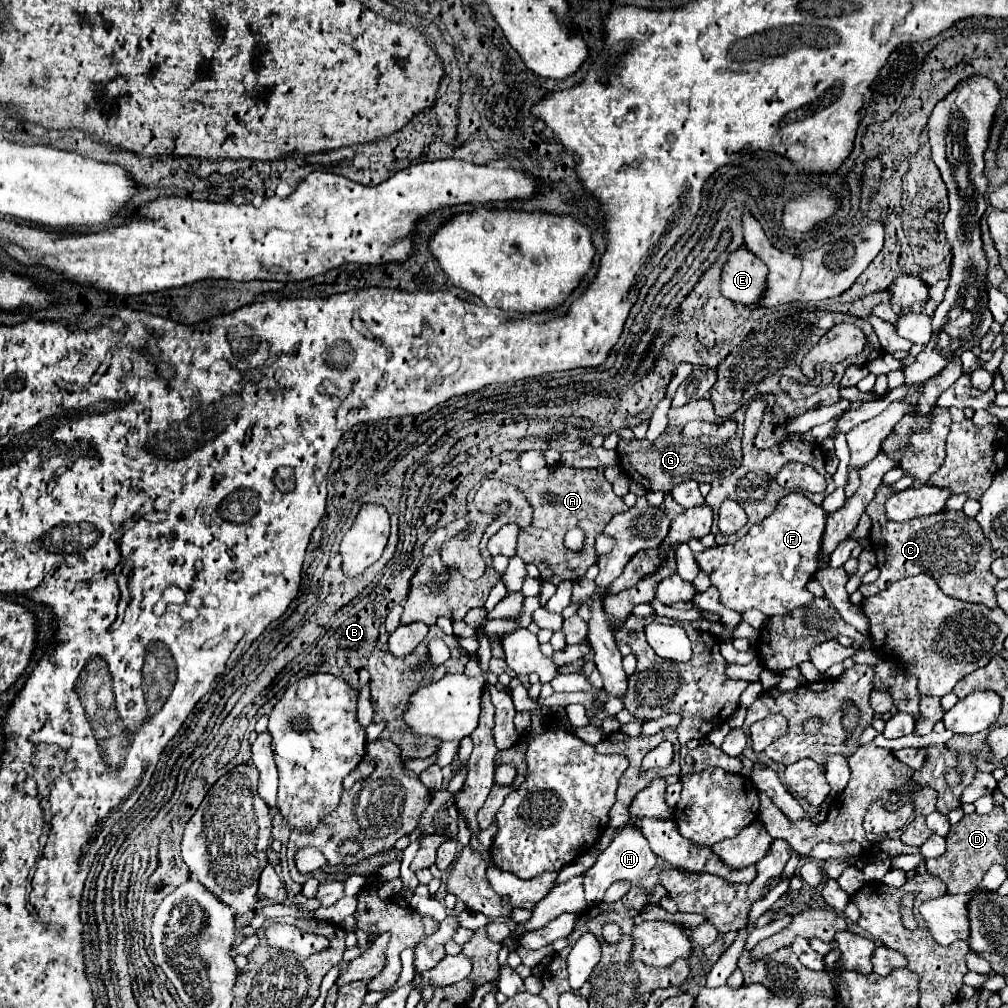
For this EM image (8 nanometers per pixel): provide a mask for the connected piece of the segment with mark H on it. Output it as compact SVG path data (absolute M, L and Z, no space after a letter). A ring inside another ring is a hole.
M625 829L625 833L619 833L613 839L613 843L599 855L597 863L585 871L585 875L583 875L583 889L585 889L587 903L589 905L599 903L603 899L607 887L617 883L617 881L627 881L627 883L643 881L651 873L655 863L657 863L657 857L649 849L649 843L645 841L645 837L641 837L641 833L637 833L635 829Z

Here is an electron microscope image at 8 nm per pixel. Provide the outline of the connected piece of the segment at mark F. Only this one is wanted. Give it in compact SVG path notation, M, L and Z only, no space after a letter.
M793 491L777 503L769 517L755 523L739 541L709 547L693 557L699 569L709 575L711 585L721 593L721 603L725 607L739 613L759 609L767 617L789 615L815 601L805 589L805 583L813 579L821 567L829 565L829 555L823 555L821 547L827 515L829 513L821 505Z

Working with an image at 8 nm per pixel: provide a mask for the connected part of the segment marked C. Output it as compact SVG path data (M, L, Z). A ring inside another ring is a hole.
M881 485L869 503L867 515L873 519L871 527L871 543L877 553L877 567L881 571L879 579L875 583L863 583L859 591L869 597L883 589L887 589L891 583L899 581L901 577L909 575L931 575L939 587L955 599L969 601L969 603L981 603L989 609L997 609L997 597L995 597L995 585L997 577L991 573L991 563L1001 557L1001 553L993 551L989 541L985 541L981 527L973 517L967 517L963 511L941 511L927 517L913 519L909 523L893 523L885 517L885 501L893 495L891 487Z

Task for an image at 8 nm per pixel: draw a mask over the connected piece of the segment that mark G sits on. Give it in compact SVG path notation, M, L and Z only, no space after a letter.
M709 399L691 401L689 405L683 405L683 407L671 407L667 431L657 441L643 447L643 441L639 441L639 439L631 439L631 441L619 439L617 453L619 453L621 469L625 471L625 475L633 477L645 489L671 491L671 487L677 485L677 481L685 481L685 477L693 477L699 483L703 483L703 481L711 483L715 479L721 479L721 477L727 477L729 473L733 473L741 465L741 459L743 459L741 437L731 441L731 445L701 445L701 447L691 445L689 447L689 441L685 441L681 437L681 429L693 419L701 419L701 421L709 421L709 423L725 421L713 413L713 405Z

